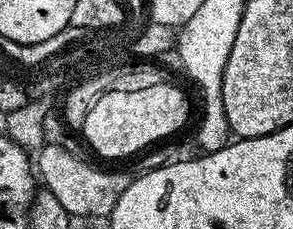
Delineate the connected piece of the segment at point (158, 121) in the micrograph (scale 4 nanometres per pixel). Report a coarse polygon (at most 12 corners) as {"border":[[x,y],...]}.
{"border":[[159,81],[101,96],[81,137],[127,158],[177,133],[187,98]]}

